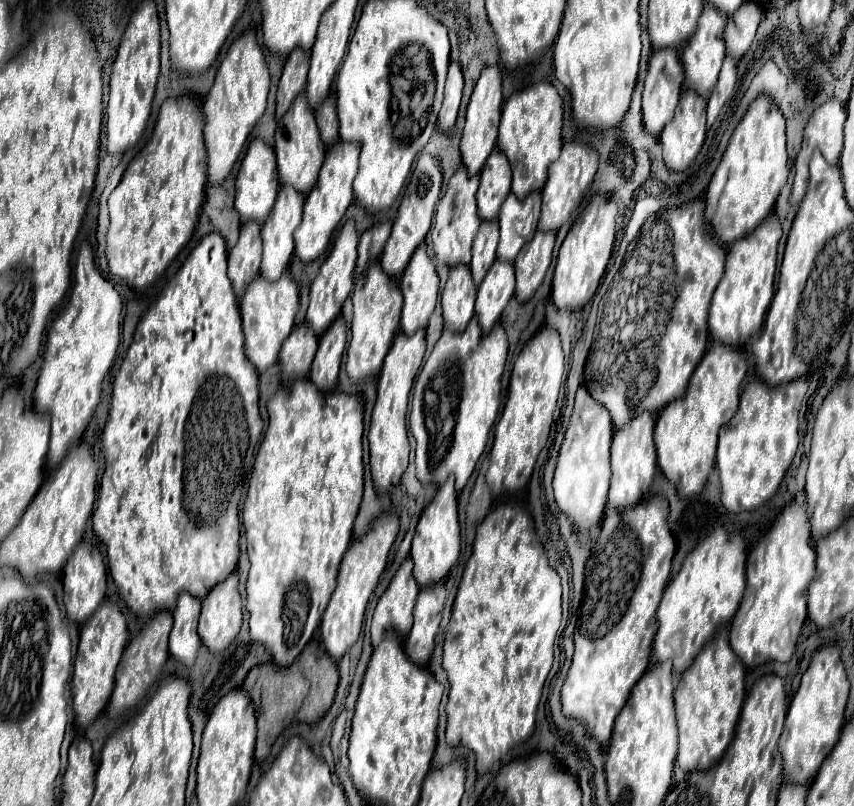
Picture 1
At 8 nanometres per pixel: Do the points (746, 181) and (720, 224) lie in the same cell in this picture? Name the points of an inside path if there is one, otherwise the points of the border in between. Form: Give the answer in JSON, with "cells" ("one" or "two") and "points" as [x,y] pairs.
{"cells":"one","points":[[741,204]]}

